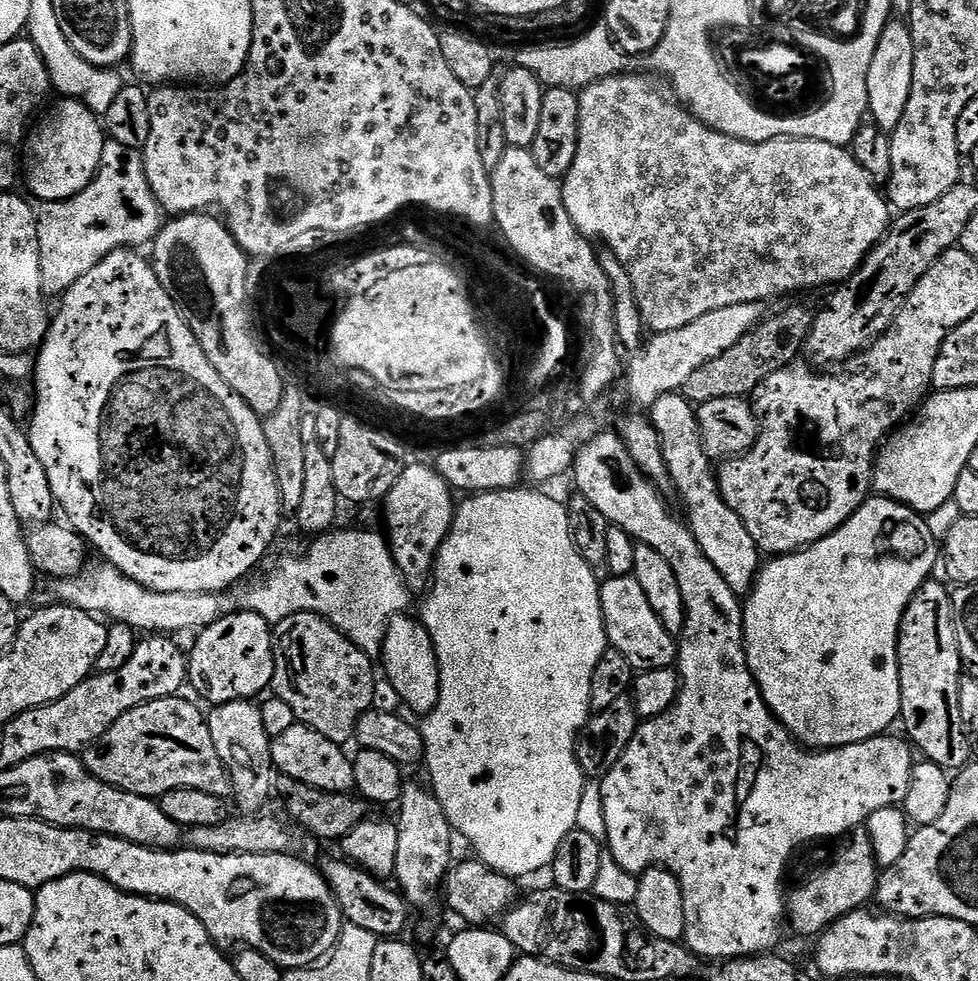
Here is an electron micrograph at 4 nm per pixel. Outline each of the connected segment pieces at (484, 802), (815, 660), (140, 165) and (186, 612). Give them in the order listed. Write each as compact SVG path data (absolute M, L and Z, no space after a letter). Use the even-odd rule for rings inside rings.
M524 487L503 488L500 492L481 492L459 501L448 539L436 556L436 567L426 592L428 597L424 600L424 616L422 615L422 623L434 642L436 657L440 663L438 702L419 725L420 733L424 735L423 763L428 764L428 776L432 779L431 791L436 793L453 829L459 835L461 832L466 839L472 840L472 848L477 852L473 853L480 863L513 878L528 876L539 868L547 869L554 854L558 854L558 846L562 846L562 838L566 838L566 834L577 827L579 820L576 819L580 816L580 803L584 800L586 777L576 757L576 745L584 730L585 721L590 716L588 699L594 666L598 666L598 658L602 658L602 654L610 646L602 618L598 576L590 566L586 566L582 554L578 554L574 546L567 507L544 492L535 492L532 488Z
M876 494L865 500L863 506L841 528L834 530L834 534L822 538L817 544L811 544L808 548L800 549L799 552L790 552L787 556L769 559L761 567L756 582L752 585L752 591L748 593L742 604L744 653L766 706L776 715L776 719L783 724L785 730L791 732L793 740L809 750L845 748L870 736L883 736L891 729L888 727L892 723L897 723L900 714L898 642L902 618L916 591L935 573L932 572L935 568L937 571L941 556L941 545L930 532L926 519L921 513L887 496Z
M105 139L104 157L100 159L100 171L76 196L69 200L45 200L35 205L38 226L38 246L42 266L42 286L49 297L59 297L68 291L82 274L90 274L106 254L119 248L135 249L136 244L151 245L162 227L162 213L159 202L146 182L144 154L141 149L122 146L122 142Z
M89 563L81 568L75 576L63 577L57 583L60 585L56 588L55 599L61 604L69 604L72 608L80 608L83 612L103 614L109 621L128 624L144 634L177 634L176 632L188 631L196 634L201 628L218 622L230 611L230 605L223 600L223 595L214 592L155 592L130 578L126 578L126 574L122 574L122 570L118 570L113 564L99 563Z

